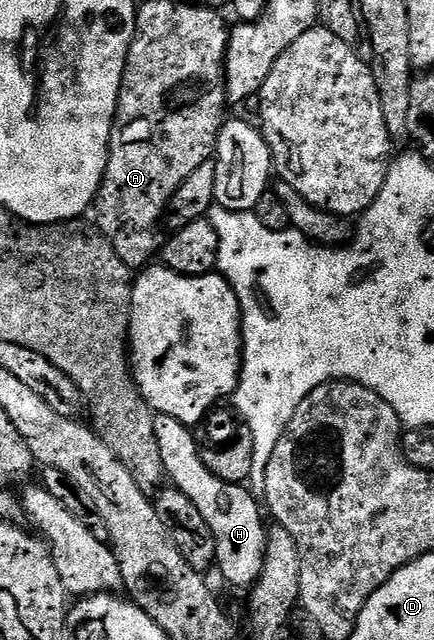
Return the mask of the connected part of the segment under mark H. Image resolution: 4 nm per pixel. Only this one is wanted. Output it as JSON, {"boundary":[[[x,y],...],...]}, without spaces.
{"boundary":[[[157,414],[155,440],[159,440],[159,456],[163,456],[168,481],[183,491],[193,501],[195,508],[203,512],[203,520],[211,524],[217,549],[215,565],[223,568],[228,585],[233,588],[252,587],[263,572],[267,533],[267,522],[261,519],[262,507],[258,499],[244,485],[224,482],[213,475],[203,464],[194,431],[179,420],[166,414]]]}

